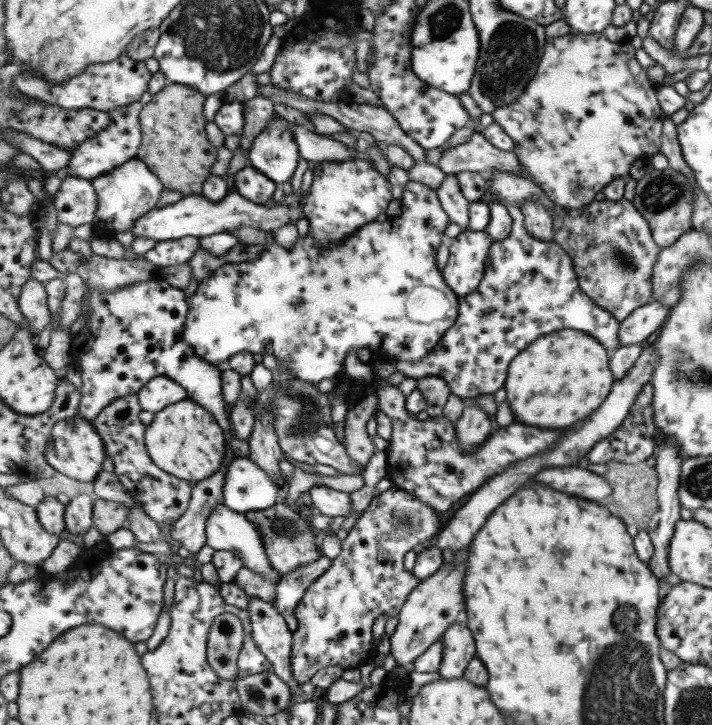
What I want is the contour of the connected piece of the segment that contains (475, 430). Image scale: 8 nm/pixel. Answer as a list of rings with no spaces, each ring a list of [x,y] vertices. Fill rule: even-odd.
[[[476,405],[466,408],[456,426],[463,451],[481,447],[493,433],[493,424],[491,424],[489,414]]]

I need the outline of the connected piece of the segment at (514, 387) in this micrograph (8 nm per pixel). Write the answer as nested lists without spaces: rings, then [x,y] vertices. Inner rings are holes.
[[[563,329],[558,332],[545,334],[539,342],[535,342],[535,346],[529,346],[531,350],[523,350],[510,362],[511,374],[504,388],[509,408],[512,412],[515,410],[519,422],[541,428],[569,428],[593,414],[605,402],[613,390],[613,382],[617,381],[613,376],[614,370],[609,366],[609,354],[601,342],[580,330]]]

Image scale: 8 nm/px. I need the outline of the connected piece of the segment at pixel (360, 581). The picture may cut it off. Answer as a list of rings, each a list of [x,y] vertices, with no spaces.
[[[392,484],[389,489],[374,496],[342,541],[341,554],[333,560],[331,568],[307,589],[303,600],[295,608],[298,627],[294,631],[291,665],[297,682],[309,682],[321,669],[331,666],[341,666],[345,670],[358,668],[378,653],[378,642],[375,644],[373,641],[375,620],[381,616],[387,618],[401,613],[410,594],[423,581],[413,571],[405,570],[405,554],[409,552],[409,548],[442,533],[441,526],[445,526],[441,520],[441,512],[423,502],[413,492],[407,492]]]

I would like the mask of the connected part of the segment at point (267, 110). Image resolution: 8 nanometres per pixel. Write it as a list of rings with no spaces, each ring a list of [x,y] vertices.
[[[256,95],[244,102],[246,114],[246,126],[240,142],[242,148],[249,152],[254,140],[268,127],[269,121],[276,119],[275,103],[273,100]]]

